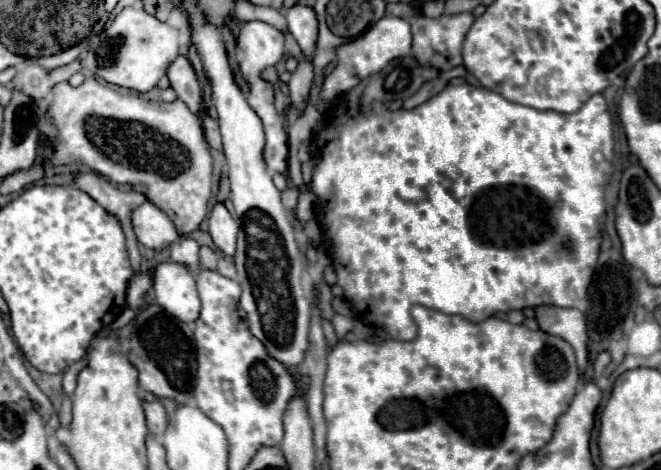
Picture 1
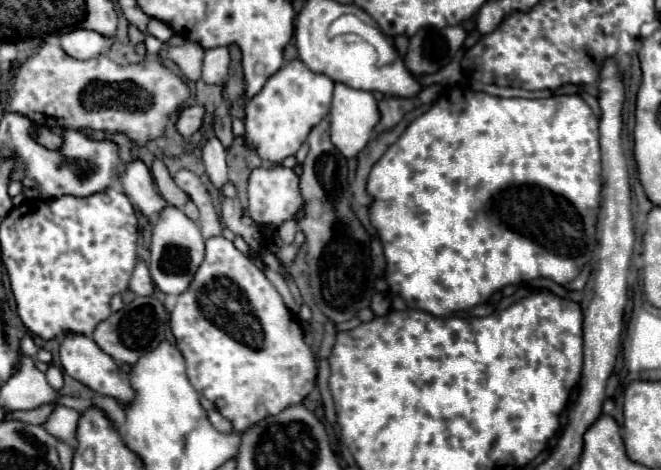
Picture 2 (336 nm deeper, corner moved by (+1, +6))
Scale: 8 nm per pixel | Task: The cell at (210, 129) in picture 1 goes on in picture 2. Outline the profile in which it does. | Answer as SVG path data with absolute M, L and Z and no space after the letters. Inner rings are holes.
M195 104L195 106L187 106L181 110L179 114L179 120L177 120L177 132L185 138L193 136L201 124L203 124L203 116L205 116L205 108L201 104Z

